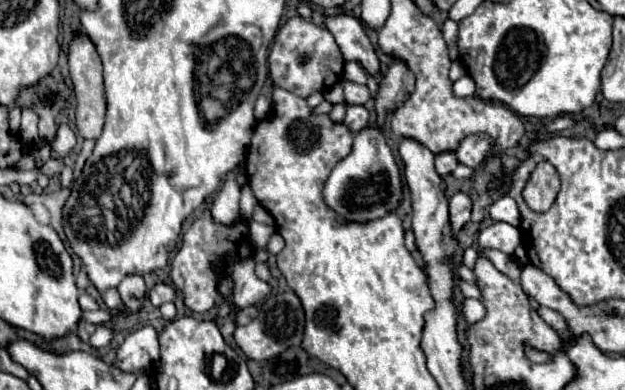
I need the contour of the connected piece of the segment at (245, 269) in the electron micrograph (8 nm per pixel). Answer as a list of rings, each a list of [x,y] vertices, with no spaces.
[[[242,261],[242,265],[234,265],[232,281],[234,281],[232,301],[234,301],[236,309],[258,305],[272,291],[272,287],[266,281],[262,281],[262,279],[256,277],[256,273],[254,273],[254,261]]]

